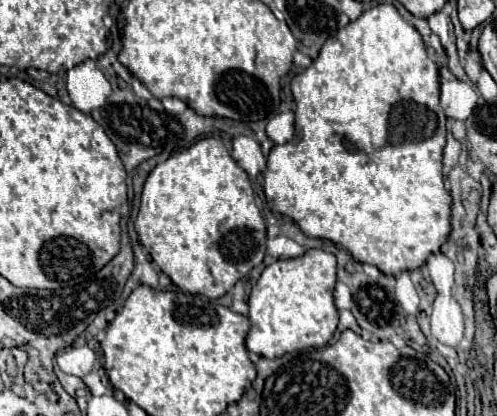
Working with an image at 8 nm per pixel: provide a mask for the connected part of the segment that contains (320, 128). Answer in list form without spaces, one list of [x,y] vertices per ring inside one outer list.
[[[390,3],[376,5],[364,11],[356,21],[340,29],[332,39],[328,39],[322,45],[318,57],[312,61],[312,65],[302,73],[298,73],[292,79],[290,87],[296,101],[296,133],[290,143],[274,145],[270,155],[267,156],[267,167],[263,176],[264,193],[270,209],[294,219],[304,235],[330,239],[332,243],[342,245],[346,251],[350,251],[352,257],[358,259],[360,263],[372,263],[386,275],[398,275],[402,271],[412,271],[424,265],[428,255],[438,251],[440,245],[448,241],[448,235],[452,231],[450,225],[452,195],[450,191],[446,191],[442,175],[442,151],[446,145],[446,115],[444,109],[440,107],[440,77],[436,63],[426,55],[426,47],[420,33],[400,17],[394,5]]]

